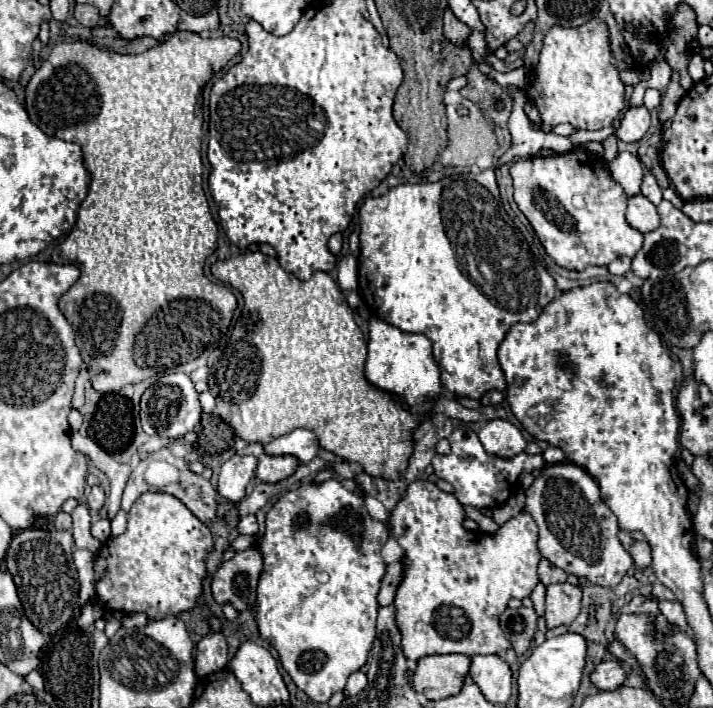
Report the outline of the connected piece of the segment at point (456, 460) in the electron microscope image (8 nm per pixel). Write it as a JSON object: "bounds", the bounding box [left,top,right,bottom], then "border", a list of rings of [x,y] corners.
{"bounds":[433,428,545,508],"border":[[[455,428],[451,432],[451,436],[447,438],[451,444],[451,454],[441,456],[437,454],[433,458],[433,468],[437,478],[453,484],[455,488],[455,496],[461,504],[469,504],[475,508],[495,508],[499,504],[503,504],[509,494],[511,494],[511,486],[517,480],[517,474],[521,472],[533,472],[533,470],[541,470],[545,466],[543,454],[517,454],[515,458],[499,458],[499,456],[489,456],[485,452],[485,448],[481,446],[477,434],[471,428]]]}

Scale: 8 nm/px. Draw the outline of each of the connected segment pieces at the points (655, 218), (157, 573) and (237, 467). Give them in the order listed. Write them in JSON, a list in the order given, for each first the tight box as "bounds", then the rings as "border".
[{"bounds":[627,194,659,234],"border":[[[643,194],[631,196],[627,206],[627,222],[643,234],[655,230],[659,226],[659,214],[655,210],[655,204],[649,202]]]},{"bounds":[95,492,213,620],"border":[[[147,492],[141,494],[129,510],[127,530],[121,536],[109,538],[99,548],[95,556],[95,580],[97,580],[97,600],[111,612],[145,612],[149,620],[159,620],[165,616],[177,616],[185,610],[195,608],[201,602],[203,578],[207,574],[205,560],[213,550],[211,530],[191,514],[191,510],[171,494]]]},{"bounds":[217,456,257,504],"border":[[[233,456],[231,460],[227,460],[219,472],[217,492],[223,498],[237,504],[245,496],[249,480],[255,476],[255,466],[257,466],[255,456]]]}]

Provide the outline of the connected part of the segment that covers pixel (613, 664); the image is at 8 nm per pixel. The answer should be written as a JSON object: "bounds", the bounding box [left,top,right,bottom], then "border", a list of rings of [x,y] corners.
{"bounds":[591,660,627,690],"border":[[[617,660],[597,664],[595,672],[591,674],[591,680],[599,690],[617,690],[619,686],[625,684],[625,678],[627,678],[627,672]]]}

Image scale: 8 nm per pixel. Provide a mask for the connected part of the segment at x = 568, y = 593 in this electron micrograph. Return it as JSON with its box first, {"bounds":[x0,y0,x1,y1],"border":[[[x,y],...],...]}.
{"bounds":[545,582,581,628],"border":[[[559,582],[559,584],[551,584],[547,586],[547,610],[545,610],[545,620],[547,620],[547,628],[555,628],[555,626],[569,626],[581,608],[581,586],[573,586],[569,582]]]}

